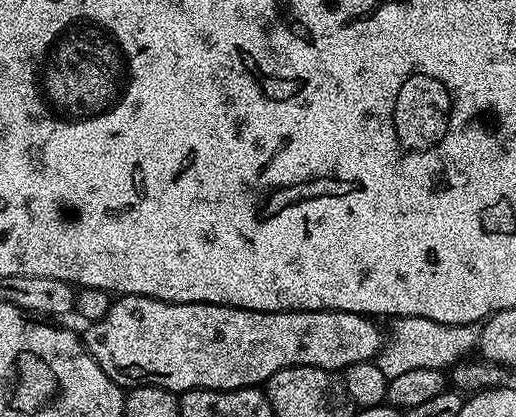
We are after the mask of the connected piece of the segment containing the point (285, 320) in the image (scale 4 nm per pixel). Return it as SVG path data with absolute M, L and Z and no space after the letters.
M120 296L113 299L110 310L102 318L91 321L87 325L88 333L83 333L82 339L88 353L106 370L106 374L116 384L121 386L135 386L138 384L153 384L162 386L174 393L188 392L191 388L205 388L206 390L238 390L239 388L255 388L263 385L278 370L286 370L290 366L314 366L324 368L327 372L336 372L350 367L351 364L375 361L384 346L385 333L371 316L361 316L358 312L251 312L245 308L233 308L231 304L171 304L165 300L155 300L149 296Z

